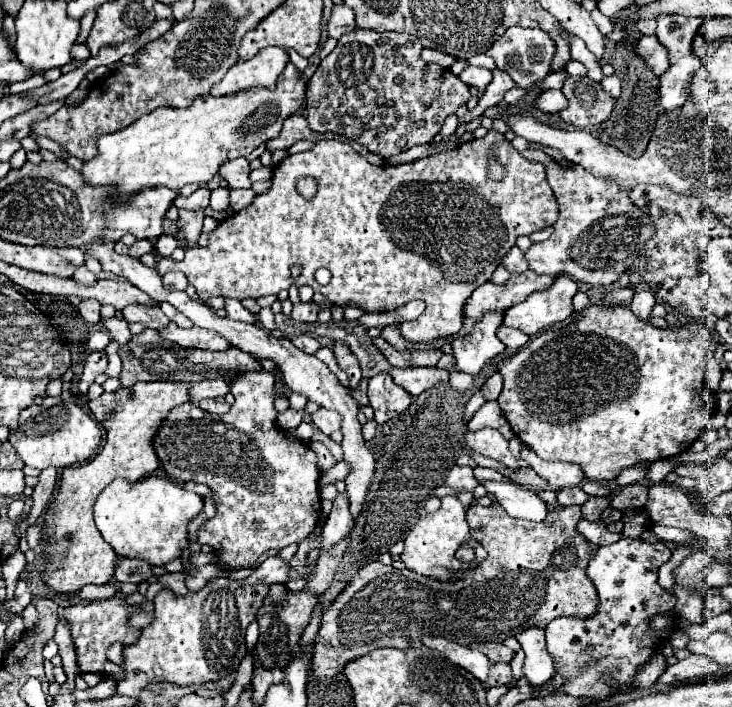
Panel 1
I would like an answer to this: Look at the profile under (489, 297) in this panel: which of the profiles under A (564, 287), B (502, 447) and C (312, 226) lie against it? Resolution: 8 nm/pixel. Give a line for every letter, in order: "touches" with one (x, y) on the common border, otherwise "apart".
A: touches (529, 295)
B: apart
C: touches (467, 303)

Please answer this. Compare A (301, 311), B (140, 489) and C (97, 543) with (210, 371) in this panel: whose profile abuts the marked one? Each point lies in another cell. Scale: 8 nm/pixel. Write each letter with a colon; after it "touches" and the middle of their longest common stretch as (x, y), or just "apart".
A: apart
B: apart
C: touches (156, 380)

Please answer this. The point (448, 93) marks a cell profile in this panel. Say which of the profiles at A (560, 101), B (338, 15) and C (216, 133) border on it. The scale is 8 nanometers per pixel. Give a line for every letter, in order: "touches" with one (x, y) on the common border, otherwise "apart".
A: apart
B: touches (348, 32)
C: touches (304, 92)

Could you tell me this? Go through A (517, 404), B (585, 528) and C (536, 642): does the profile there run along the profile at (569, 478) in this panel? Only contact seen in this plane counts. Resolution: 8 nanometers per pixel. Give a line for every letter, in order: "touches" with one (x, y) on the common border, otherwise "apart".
A: touches (555, 461)
B: apart
C: apart

